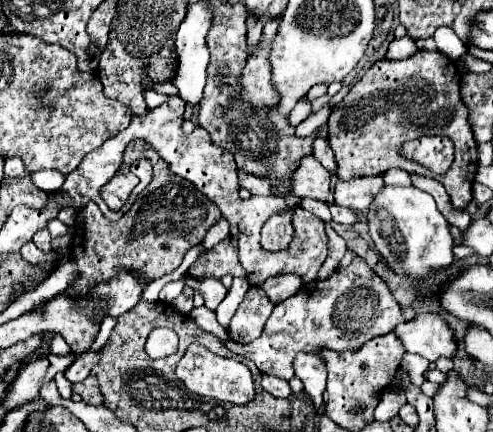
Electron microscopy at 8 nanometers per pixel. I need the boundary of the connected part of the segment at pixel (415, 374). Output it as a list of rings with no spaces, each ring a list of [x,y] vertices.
[[[405,353],[401,361],[401,367],[408,373],[410,381],[415,386],[420,387],[424,381],[424,373],[428,369],[430,362],[417,354]]]

